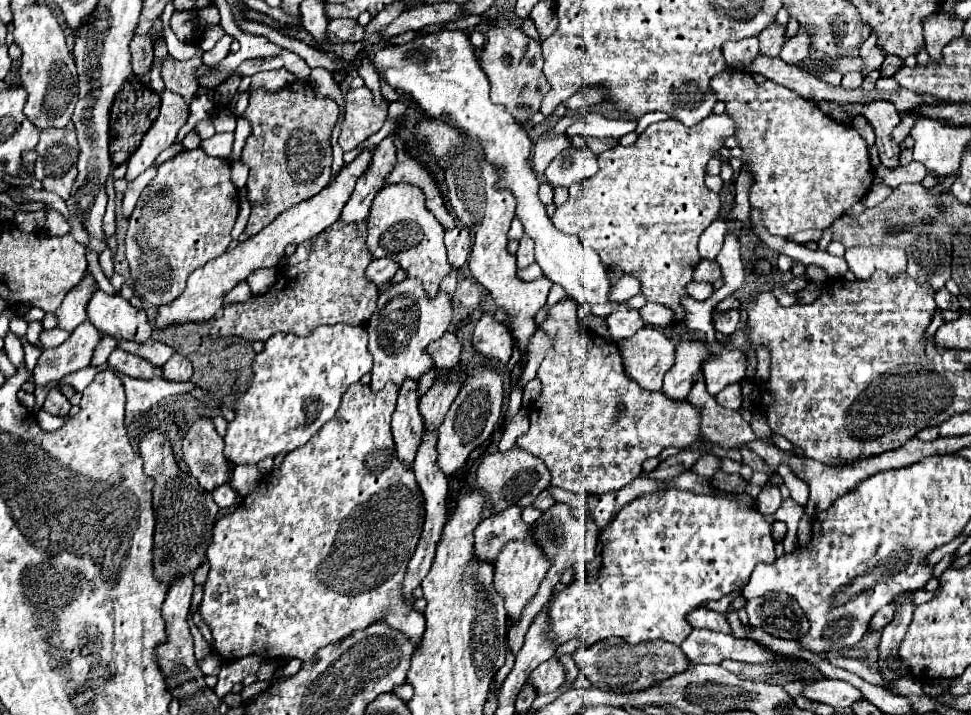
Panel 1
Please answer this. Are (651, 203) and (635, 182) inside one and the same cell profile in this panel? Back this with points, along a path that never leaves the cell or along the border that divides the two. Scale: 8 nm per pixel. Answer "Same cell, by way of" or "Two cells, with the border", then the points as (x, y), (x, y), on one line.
Same cell, by way of (652, 190)

